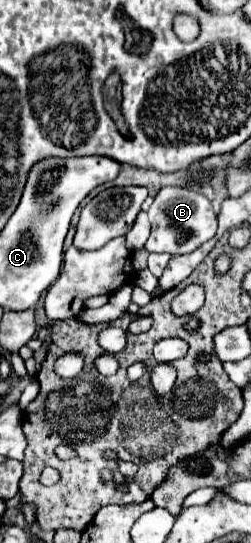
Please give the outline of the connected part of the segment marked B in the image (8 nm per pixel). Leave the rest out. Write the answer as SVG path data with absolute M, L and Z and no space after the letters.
M163 187L149 209L151 237L145 243L145 249L151 253L169 253L183 255L209 241L217 231L217 215L211 201L187 187Z

